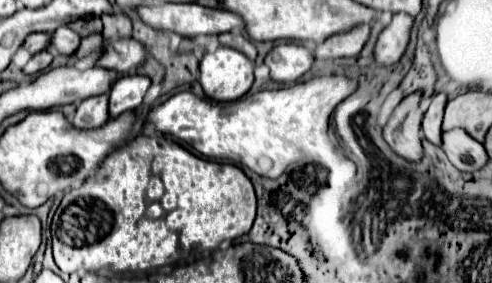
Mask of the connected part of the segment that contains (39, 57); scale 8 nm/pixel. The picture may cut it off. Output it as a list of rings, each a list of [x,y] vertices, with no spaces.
[[[39,51],[37,55],[33,55],[29,59],[29,63],[23,67],[23,73],[31,75],[31,73],[39,73],[39,71],[45,71],[53,61],[53,55],[49,51]]]

